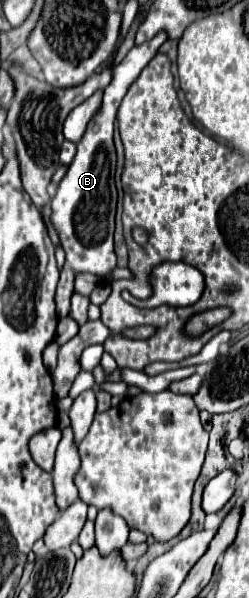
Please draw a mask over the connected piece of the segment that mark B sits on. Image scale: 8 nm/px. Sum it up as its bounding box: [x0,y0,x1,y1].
[51,33,167,318]

